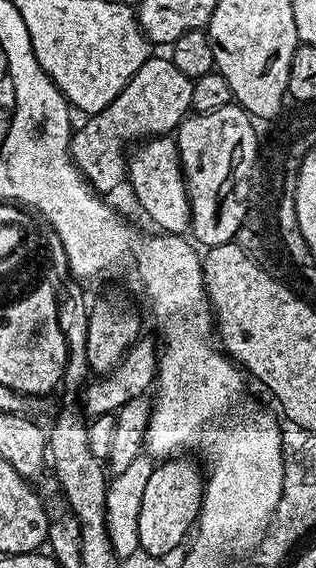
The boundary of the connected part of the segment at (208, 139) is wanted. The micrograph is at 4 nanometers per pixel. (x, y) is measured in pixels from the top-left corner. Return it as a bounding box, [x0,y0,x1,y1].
[174,102,258,248]

